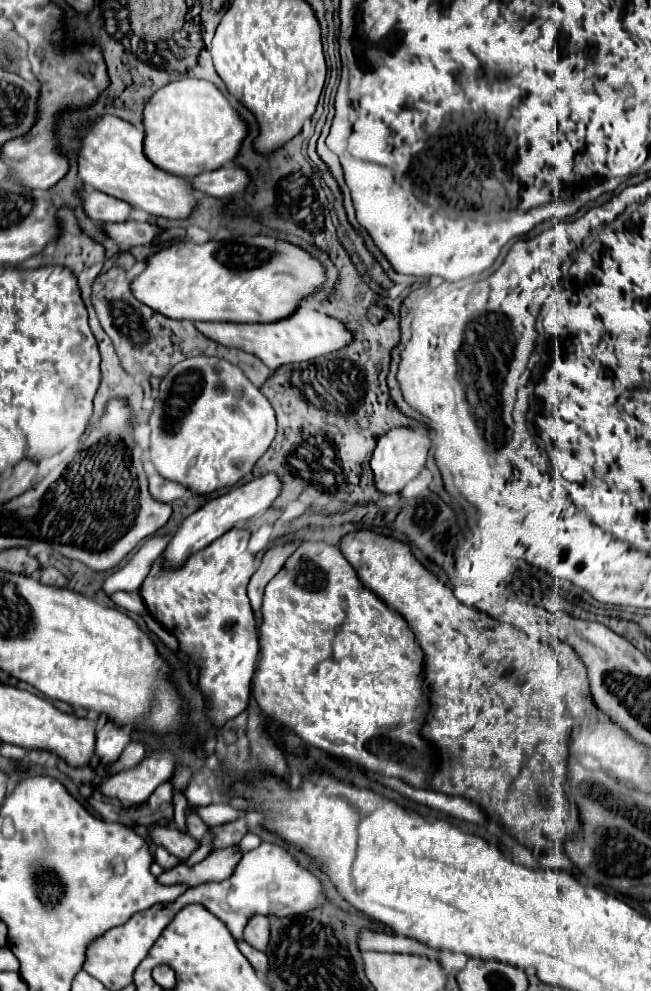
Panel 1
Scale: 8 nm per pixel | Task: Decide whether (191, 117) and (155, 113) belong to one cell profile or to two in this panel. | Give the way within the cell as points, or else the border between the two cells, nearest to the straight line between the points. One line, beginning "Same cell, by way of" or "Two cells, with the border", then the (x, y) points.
Same cell, by way of (164, 128)

